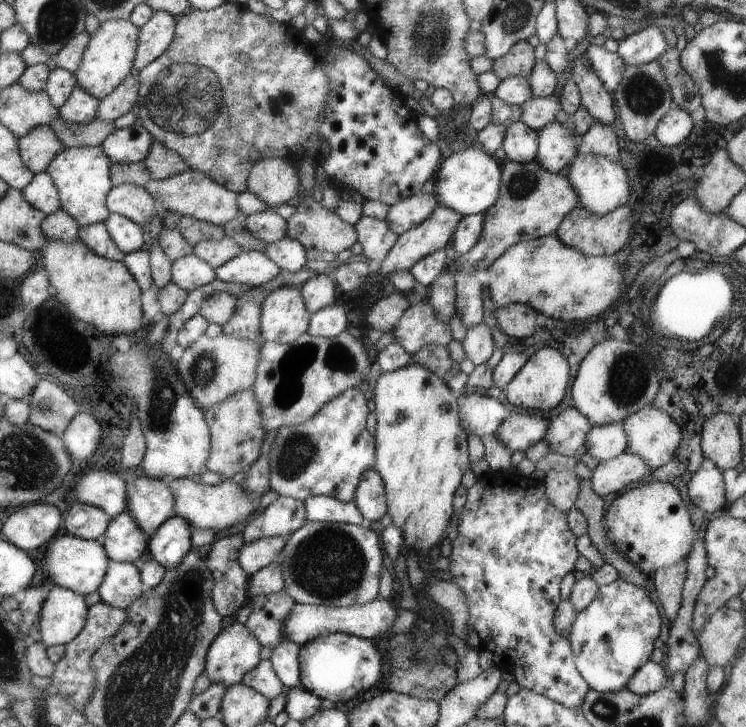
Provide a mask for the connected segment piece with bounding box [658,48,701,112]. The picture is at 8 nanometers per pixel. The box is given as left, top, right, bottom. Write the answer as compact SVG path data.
M669 48L658 60L668 81L673 105L694 112L701 105L701 94L698 85L680 64L680 52Z

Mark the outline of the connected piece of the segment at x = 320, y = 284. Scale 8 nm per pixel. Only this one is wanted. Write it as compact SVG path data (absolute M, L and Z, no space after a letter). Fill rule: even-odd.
M321 273L313 276L308 282L299 287L312 315L321 308L335 303L336 288L334 286L335 282L332 277Z

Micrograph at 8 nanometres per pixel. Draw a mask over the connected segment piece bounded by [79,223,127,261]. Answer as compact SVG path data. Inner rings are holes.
M96 223L80 228L79 240L91 251L112 261L121 261L127 254L116 246L105 223Z

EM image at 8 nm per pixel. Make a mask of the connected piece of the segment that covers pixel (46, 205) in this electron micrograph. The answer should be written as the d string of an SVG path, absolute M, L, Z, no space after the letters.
M46 172L35 174L34 180L22 191L24 198L45 215L61 208L58 189L52 177Z

